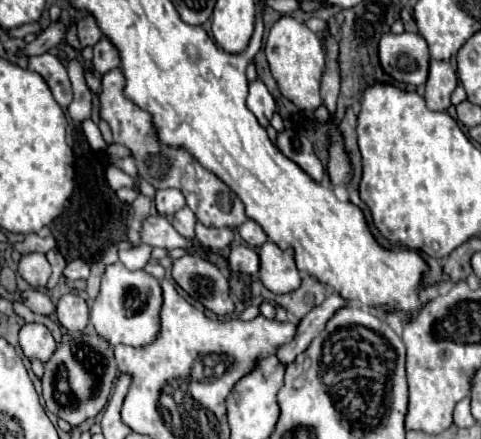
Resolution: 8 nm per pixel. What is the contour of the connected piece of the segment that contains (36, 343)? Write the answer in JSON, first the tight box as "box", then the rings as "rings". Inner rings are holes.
{"box":[19,323,57,363],"rings":[[[25,323],[19,331],[19,345],[29,359],[41,359],[43,363],[57,347],[51,331],[41,323]]]}

